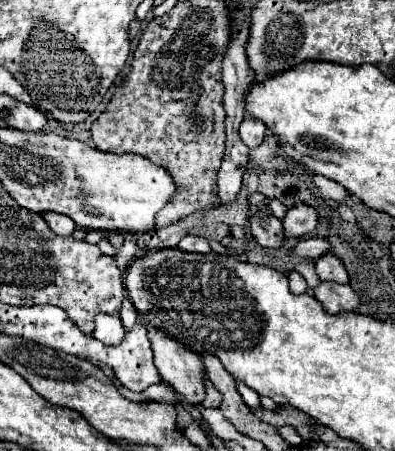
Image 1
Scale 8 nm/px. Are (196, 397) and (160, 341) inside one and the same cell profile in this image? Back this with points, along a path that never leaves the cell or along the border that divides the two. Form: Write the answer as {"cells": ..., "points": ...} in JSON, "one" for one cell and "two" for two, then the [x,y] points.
{"cells":"one","points":[[193,398],[181,373]]}

